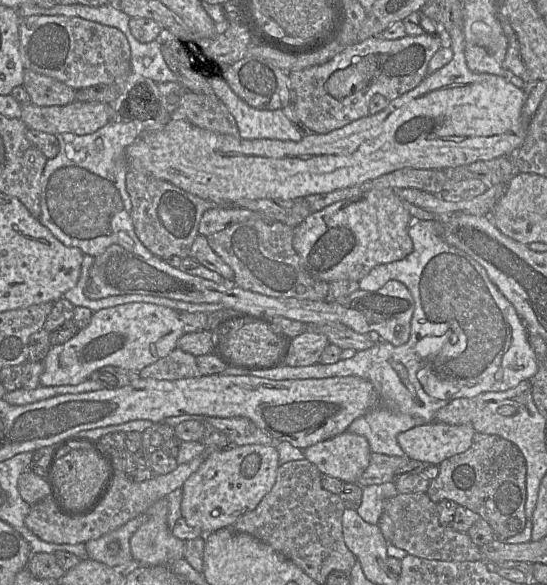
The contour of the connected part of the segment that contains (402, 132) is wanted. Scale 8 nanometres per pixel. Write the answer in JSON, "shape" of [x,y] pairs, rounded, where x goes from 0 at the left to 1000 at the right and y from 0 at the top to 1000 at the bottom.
{"shape":[[[830,43],[823,50],[821,60],[824,70],[823,82],[828,87],[826,103],[795,125],[781,128],[777,135],[755,154],[720,169],[718,173],[713,173],[711,179],[689,195],[673,197],[598,229],[558,227],[554,236],[545,243],[499,238],[452,239],[442,238],[441,234],[397,229],[355,215],[338,205],[311,205],[294,221],[258,226],[252,236],[230,253],[234,291],[247,289],[256,294],[271,294],[274,299],[289,306],[307,309],[336,326],[358,333],[369,340],[388,344],[399,350],[424,350],[439,340],[556,340],[567,333],[601,330],[620,323],[654,318],[739,287],[814,291],[817,287],[856,282],[872,275],[898,274],[912,268],[931,268],[952,251],[962,231],[962,222],[958,221],[952,202],[952,188],[960,174],[960,159],[956,154],[941,149],[932,137],[925,135],[923,132],[901,126],[874,126],[859,121],[850,101],[848,56],[845,51],[845,43]]]}

